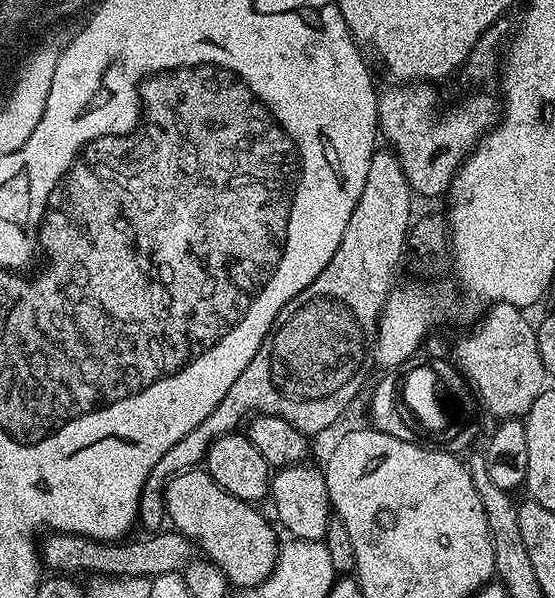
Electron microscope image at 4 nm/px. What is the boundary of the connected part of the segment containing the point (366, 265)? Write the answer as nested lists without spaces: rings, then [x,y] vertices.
[[[392,151],[374,152],[371,167],[367,167],[367,183],[363,183],[363,195],[359,195],[359,203],[355,203],[355,211],[351,211],[351,219],[343,231],[343,239],[339,239],[339,247],[335,247],[335,255],[331,255],[331,263],[319,271],[317,278],[311,282],[295,299],[291,299],[279,311],[269,328],[269,334],[263,339],[259,351],[247,363],[243,375],[231,383],[231,391],[219,399],[219,407],[195,427],[195,431],[187,431],[175,447],[169,448],[163,459],[151,467],[151,475],[143,483],[143,491],[139,495],[137,521],[145,531],[157,531],[166,524],[165,489],[169,478],[176,473],[185,473],[189,469],[198,468],[204,462],[207,451],[215,439],[228,433],[236,433],[242,428],[241,420],[245,416],[264,415],[287,419],[291,427],[306,435],[321,433],[329,429],[345,413],[345,408],[356,399],[369,377],[369,368],[375,365],[375,346],[377,343],[377,324],[385,306],[385,300],[395,288],[393,272],[401,261],[401,252],[406,252],[411,232],[411,218],[415,194],[409,187],[409,180],[399,163],[397,154]]]

